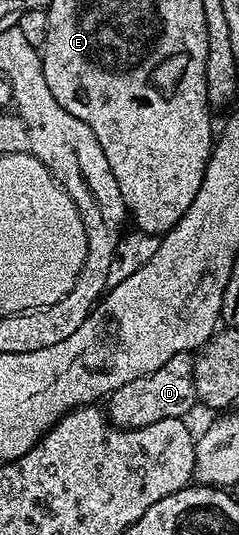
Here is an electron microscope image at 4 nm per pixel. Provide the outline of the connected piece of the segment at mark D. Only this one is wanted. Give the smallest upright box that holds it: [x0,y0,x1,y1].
[105,352,197,430]

